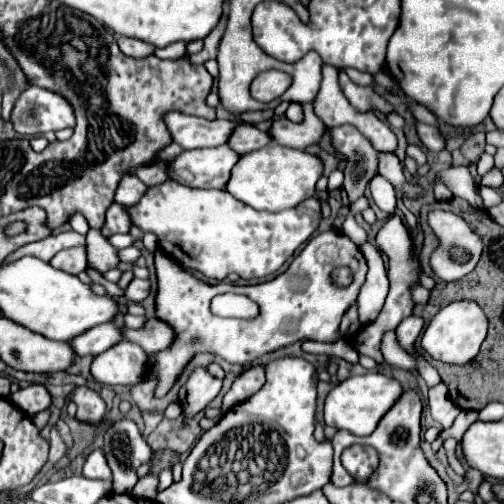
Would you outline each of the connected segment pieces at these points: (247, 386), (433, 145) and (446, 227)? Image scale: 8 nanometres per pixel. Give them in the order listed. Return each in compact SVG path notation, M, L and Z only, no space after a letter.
M249 366L247 370L243 370L231 390L225 394L223 398L223 412L229 412L233 406L245 402L249 396L253 396L261 386L265 384L265 366Z
M417 122L415 128L417 128L417 134L419 134L419 140L428 150L438 152L446 147L446 140L439 128L435 128L431 124L423 124L423 122Z
M433 210L428 215L428 223L439 238L439 248L431 255L431 268L433 268L435 276L439 276L445 282L453 282L453 280L459 280L461 276L465 276L467 272L471 272L477 258L481 257L481 248L483 248L481 238L465 224L465 220L461 216L451 212Z

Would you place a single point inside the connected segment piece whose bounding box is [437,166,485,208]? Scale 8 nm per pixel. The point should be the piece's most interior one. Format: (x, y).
(459, 179)

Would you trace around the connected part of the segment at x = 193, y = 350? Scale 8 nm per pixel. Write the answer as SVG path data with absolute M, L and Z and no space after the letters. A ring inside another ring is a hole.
M327 230L317 234L307 242L301 254L289 264L289 268L277 278L257 284L257 286L235 286L231 282L207 284L185 270L177 260L165 254L161 248L155 250L157 266L157 318L171 324L175 330L175 342L169 350L157 354L153 372L159 378L155 390L157 396L165 396L175 384L177 376L197 352L213 352L227 362L249 364L255 358L273 352L277 348L289 346L297 340L317 340L317 342L337 342L345 338L339 330L343 314L355 304L359 290L365 282L367 262L361 250L343 234ZM337 268L349 268L353 282L349 286L339 286L331 280L331 272ZM223 292L235 292L249 296L259 304L261 314L255 320L235 320L235 318L215 318L209 310L211 298Z

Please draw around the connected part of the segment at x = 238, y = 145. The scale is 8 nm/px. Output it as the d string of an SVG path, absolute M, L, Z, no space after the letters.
M239 124L239 128L235 128L235 132L231 134L229 146L239 152L239 154L249 154L257 148L265 148L273 142L269 132L259 130L257 126L249 126L249 124Z

